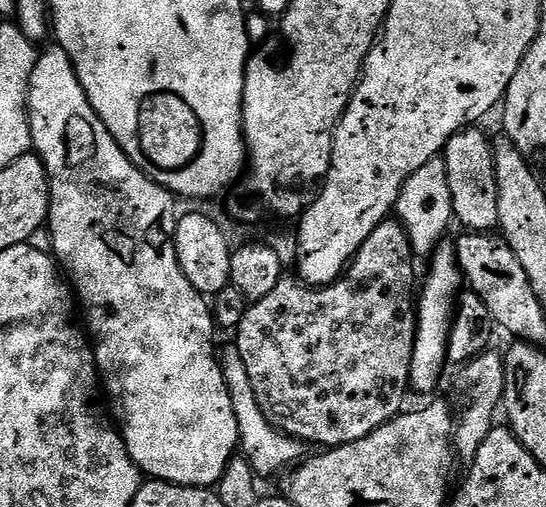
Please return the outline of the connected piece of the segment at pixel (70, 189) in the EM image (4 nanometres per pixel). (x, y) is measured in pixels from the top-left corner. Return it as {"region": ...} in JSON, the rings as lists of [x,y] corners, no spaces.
{"region":[[[52,45],[48,51],[40,50],[38,52],[35,61],[35,68],[31,74],[31,91],[27,95],[27,113],[31,121],[31,142],[33,144],[34,154],[38,155],[39,158],[43,160],[43,164],[47,167],[47,177],[51,180],[51,214],[49,216],[49,228],[51,227],[52,248],[50,247],[50,250],[53,252],[58,266],[65,272],[66,278],[69,280],[70,286],[73,288],[74,294],[77,296],[78,302],[81,304],[81,311],[85,316],[85,323],[89,328],[90,338],[93,340],[93,346],[95,349],[95,365],[99,368],[101,383],[105,388],[105,395],[109,400],[109,407],[113,412],[114,422],[121,428],[121,434],[123,440],[125,441],[125,445],[127,446],[129,457],[139,466],[140,472],[142,472],[144,476],[150,477],[152,480],[161,483],[176,483],[182,487],[214,488],[216,484],[218,484],[219,478],[221,478],[225,473],[225,465],[229,465],[229,461],[236,454],[237,448],[240,446],[239,426],[237,425],[237,417],[233,413],[233,401],[229,397],[229,389],[225,385],[225,377],[223,376],[220,356],[217,354],[217,347],[215,351],[215,334],[217,334],[217,328],[215,326],[215,316],[212,308],[209,306],[208,300],[204,298],[204,296],[200,295],[197,289],[193,289],[193,285],[189,281],[189,277],[185,277],[185,273],[177,261],[177,249],[175,248],[175,224],[177,222],[177,210],[175,211],[175,203],[177,203],[176,196],[164,189],[164,187],[159,183],[153,182],[153,180],[149,178],[145,172],[141,169],[137,169],[133,165],[133,161],[129,161],[127,154],[125,154],[125,152],[123,152],[123,150],[117,145],[117,141],[109,133],[109,129],[101,121],[99,114],[97,114],[97,112],[93,109],[93,105],[85,93],[85,89],[77,77],[75,66],[71,63],[71,58],[66,55],[63,48],[58,45]]]}

